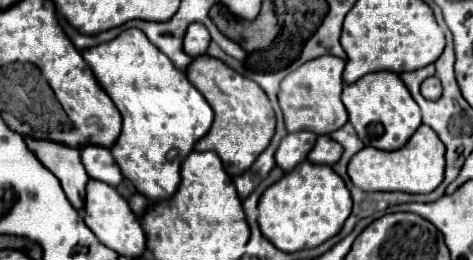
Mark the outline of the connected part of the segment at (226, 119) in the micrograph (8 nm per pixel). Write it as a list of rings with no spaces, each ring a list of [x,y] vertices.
[[[207,54],[195,58],[189,64],[187,78],[203,94],[203,98],[215,112],[211,130],[195,144],[195,150],[217,152],[227,174],[231,176],[243,174],[257,160],[257,156],[269,146],[275,134],[275,112],[271,108],[267,94],[263,94],[263,90],[259,90],[255,82],[247,80],[241,74],[235,74],[229,66]]]

